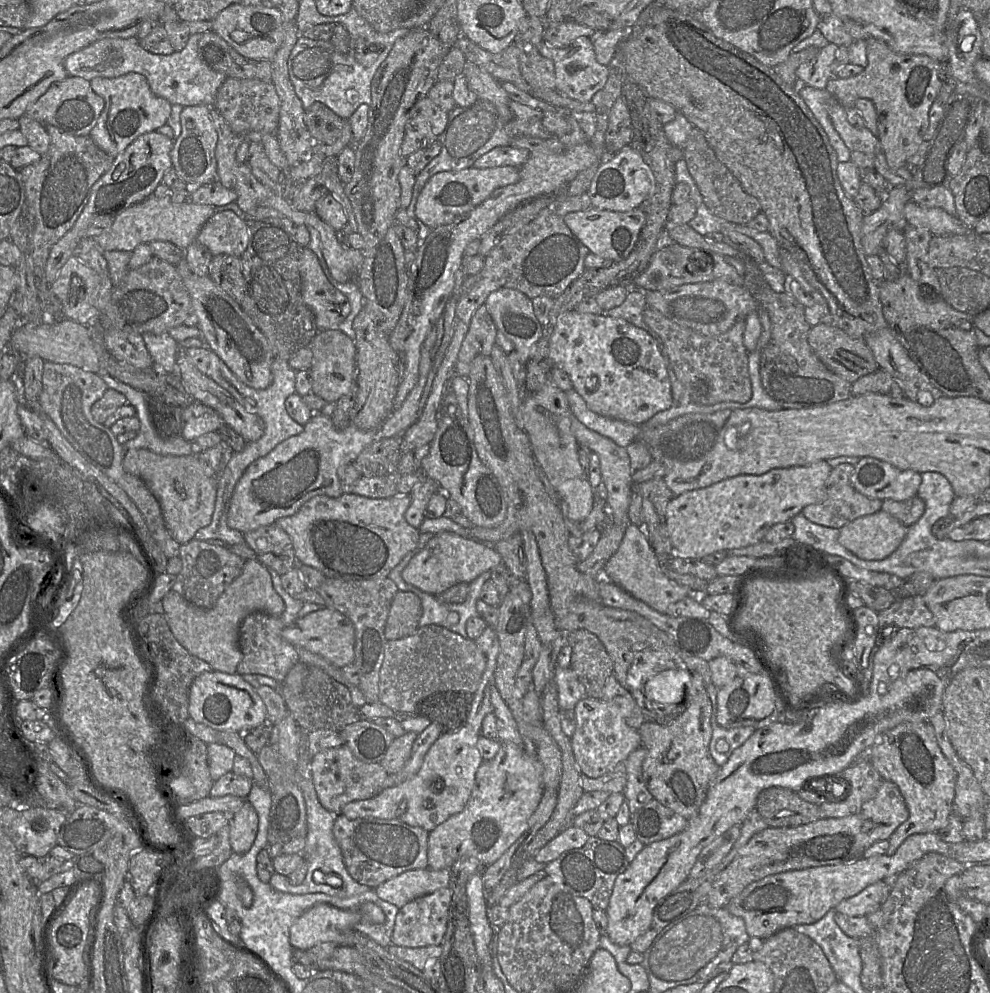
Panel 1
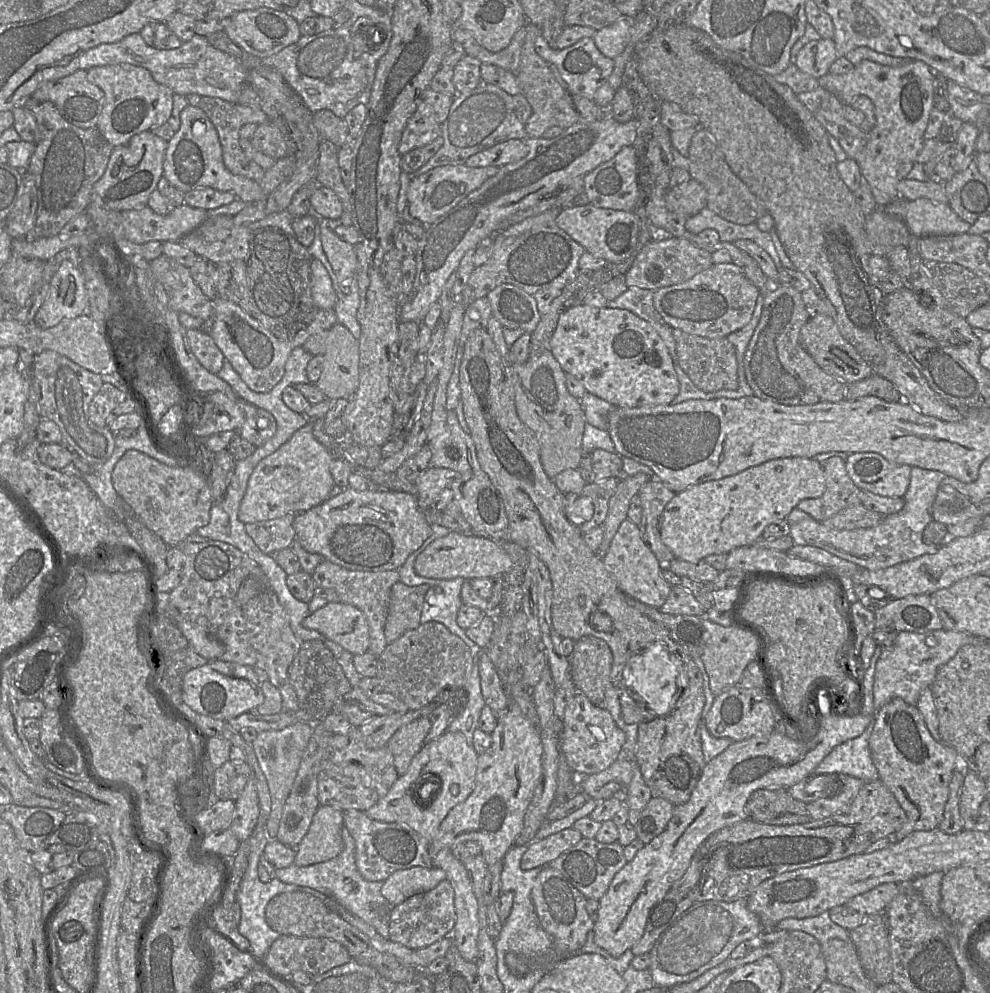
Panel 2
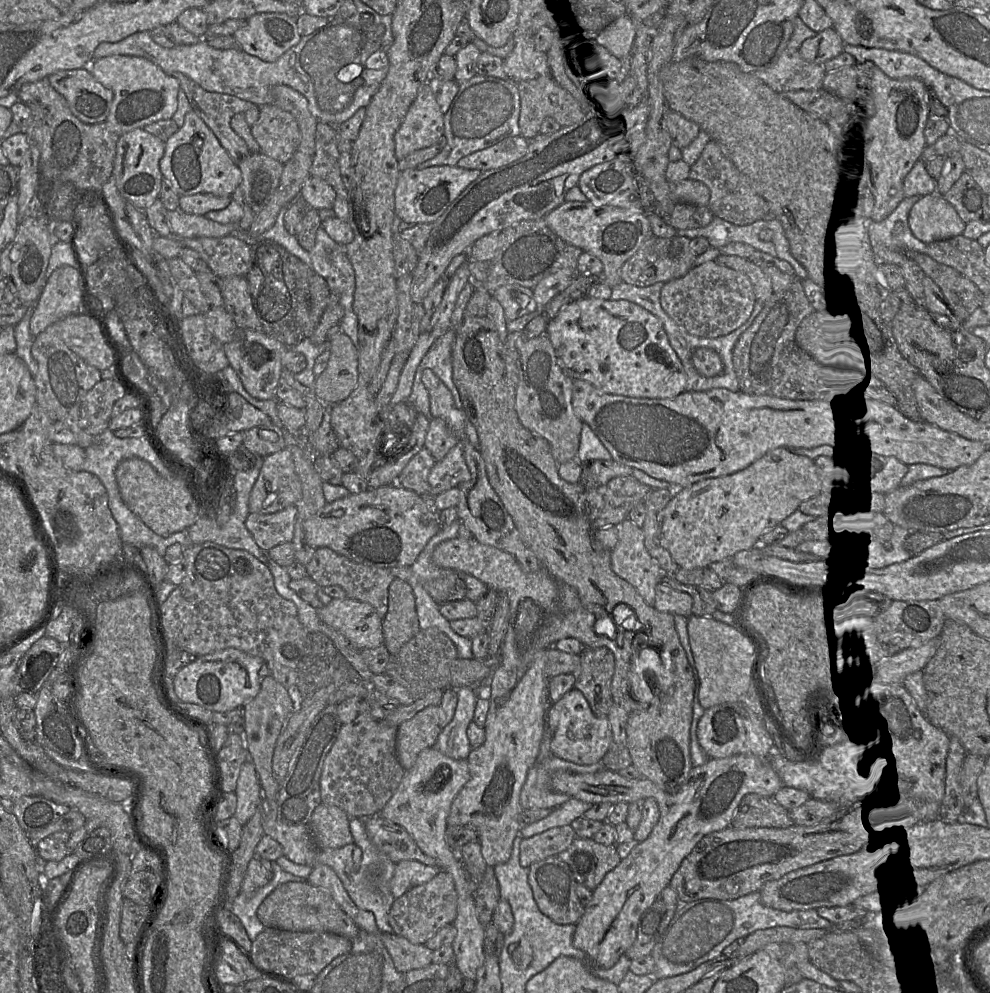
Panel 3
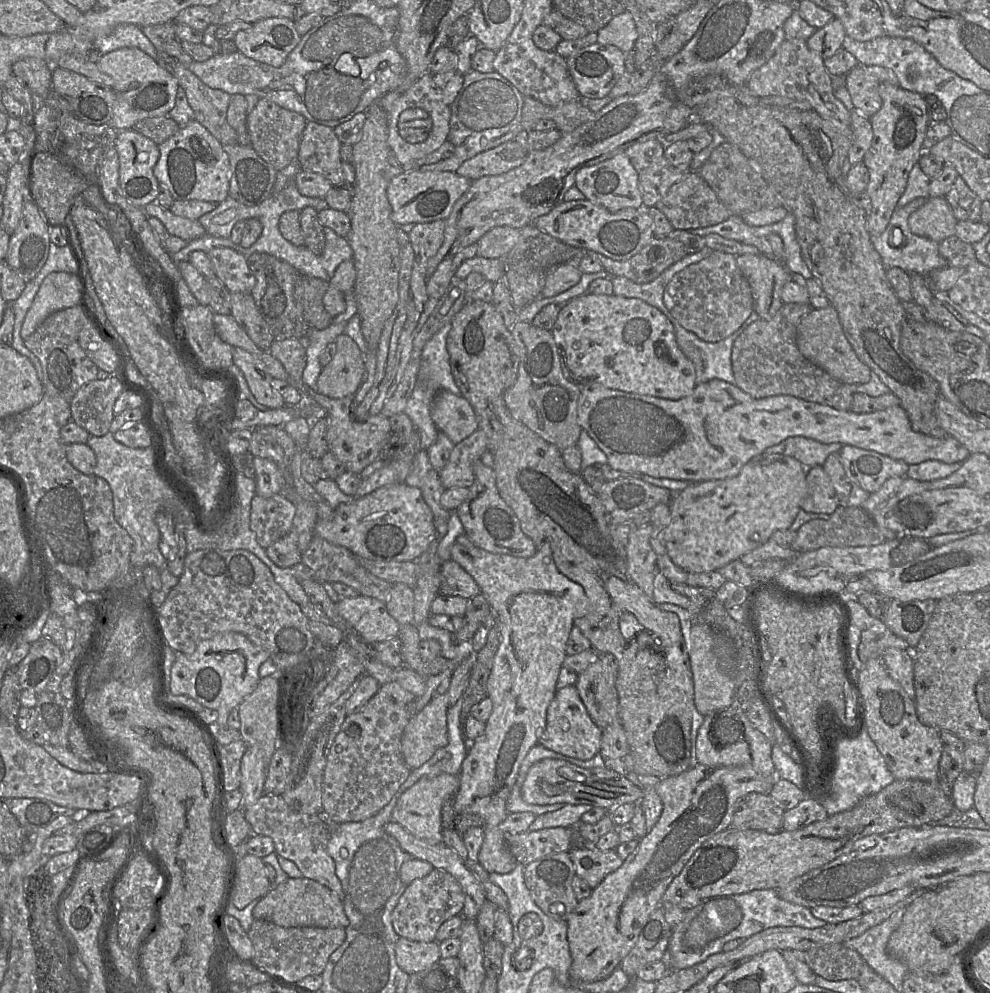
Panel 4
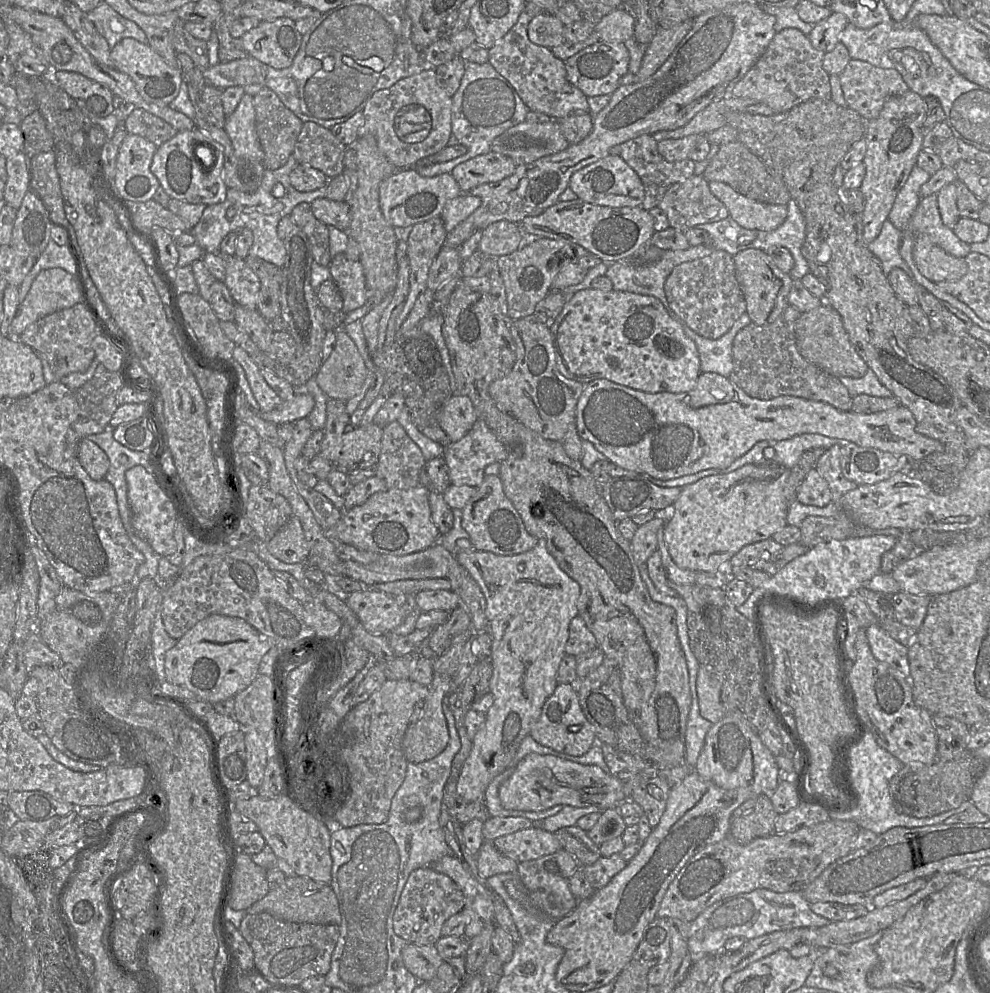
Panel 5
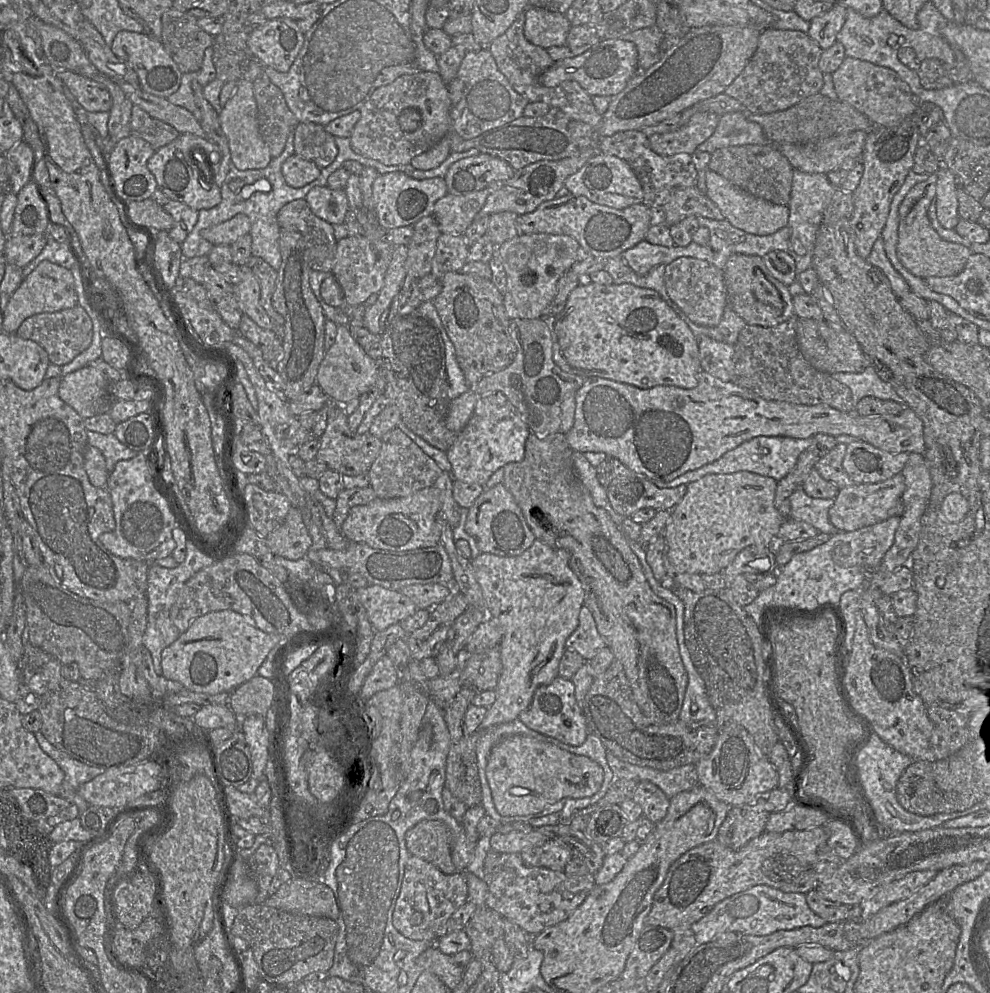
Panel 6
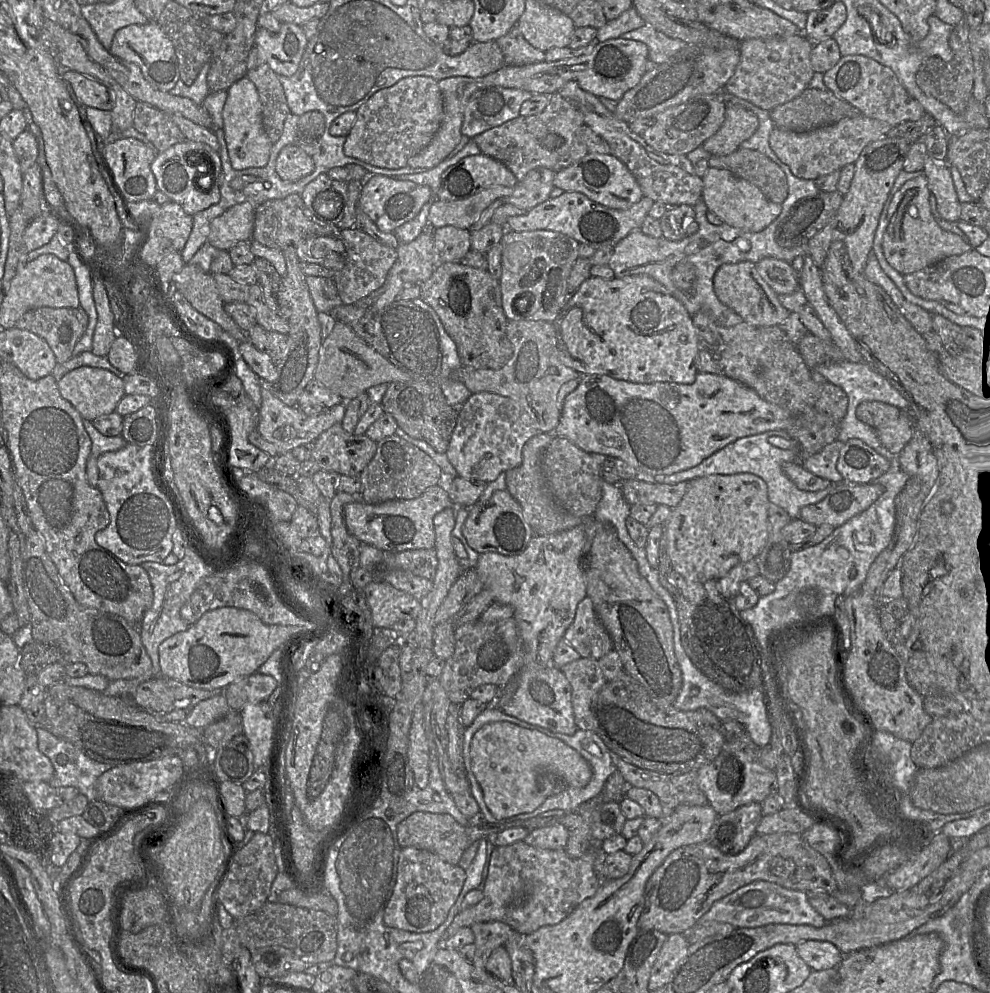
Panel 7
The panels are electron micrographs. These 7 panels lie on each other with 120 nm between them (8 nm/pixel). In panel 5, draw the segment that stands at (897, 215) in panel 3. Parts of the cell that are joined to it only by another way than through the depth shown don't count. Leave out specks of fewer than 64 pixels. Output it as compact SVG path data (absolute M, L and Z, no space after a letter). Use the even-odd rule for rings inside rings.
M937 194L921 198L910 221L910 231L925 234L930 240L954 257L966 258L971 252L969 244L961 241L953 229L945 226L941 220ZM887 219L882 226L880 234L868 244L868 249L880 261L885 275L888 275L894 268L900 268L912 279L912 272L899 253L900 242L901 232Z

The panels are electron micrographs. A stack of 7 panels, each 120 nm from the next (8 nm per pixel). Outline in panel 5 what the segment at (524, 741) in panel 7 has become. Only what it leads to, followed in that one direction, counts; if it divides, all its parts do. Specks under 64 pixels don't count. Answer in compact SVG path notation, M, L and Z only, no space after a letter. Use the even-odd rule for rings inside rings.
M530 753L519 761L512 775L499 787L498 796L501 805L507 810L543 811L555 805L573 807L597 806L600 810L617 807L625 801L623 782L617 777L606 773L597 765L584 765L555 755Z

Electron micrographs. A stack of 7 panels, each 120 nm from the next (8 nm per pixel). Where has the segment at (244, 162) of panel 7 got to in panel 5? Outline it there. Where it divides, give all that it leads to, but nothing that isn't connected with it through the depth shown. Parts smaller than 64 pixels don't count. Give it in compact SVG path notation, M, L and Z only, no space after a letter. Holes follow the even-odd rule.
M246 93L243 95L234 112L226 117L223 129L236 156L263 162L264 151L256 133L252 96Z

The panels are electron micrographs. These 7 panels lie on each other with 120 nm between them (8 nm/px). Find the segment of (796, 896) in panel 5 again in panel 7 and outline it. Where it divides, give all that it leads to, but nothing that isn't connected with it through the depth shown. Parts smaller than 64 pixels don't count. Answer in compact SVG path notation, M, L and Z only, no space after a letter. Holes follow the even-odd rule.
M763 880L751 882L714 902L697 923L709 926L711 922L728 923L735 928L756 928L768 924L807 924L821 928L827 923L810 905L806 892L787 889Z

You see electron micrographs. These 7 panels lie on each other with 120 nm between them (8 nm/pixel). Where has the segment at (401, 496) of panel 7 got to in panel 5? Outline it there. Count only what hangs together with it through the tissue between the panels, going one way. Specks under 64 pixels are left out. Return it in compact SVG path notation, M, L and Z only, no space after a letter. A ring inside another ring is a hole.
M398 420L383 428L375 475L385 481L387 489L409 489L420 485L426 463L422 451Z

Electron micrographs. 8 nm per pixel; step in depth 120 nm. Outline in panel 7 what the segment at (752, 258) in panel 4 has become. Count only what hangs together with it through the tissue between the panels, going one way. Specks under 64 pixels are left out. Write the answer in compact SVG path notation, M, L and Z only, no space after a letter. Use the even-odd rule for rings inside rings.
M750 261L721 265L714 276L714 291L718 299L755 327L780 325L791 314L779 302L778 295L760 276L756 264Z

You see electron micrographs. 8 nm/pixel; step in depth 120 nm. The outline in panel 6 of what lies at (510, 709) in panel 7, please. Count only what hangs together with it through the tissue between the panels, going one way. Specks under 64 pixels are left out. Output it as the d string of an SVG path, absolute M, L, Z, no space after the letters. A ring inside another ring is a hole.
M559 675L535 690L529 707L520 713L518 719L528 728L572 746L582 745L589 734L585 715L575 698L573 682Z

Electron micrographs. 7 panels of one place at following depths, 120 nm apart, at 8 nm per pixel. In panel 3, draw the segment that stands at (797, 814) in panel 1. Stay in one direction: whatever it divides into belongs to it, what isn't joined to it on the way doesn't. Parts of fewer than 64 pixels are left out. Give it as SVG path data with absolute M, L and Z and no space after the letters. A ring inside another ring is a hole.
M750 793L743 797L731 822L737 829L744 828L787 828L795 822L790 811L778 804L774 797Z

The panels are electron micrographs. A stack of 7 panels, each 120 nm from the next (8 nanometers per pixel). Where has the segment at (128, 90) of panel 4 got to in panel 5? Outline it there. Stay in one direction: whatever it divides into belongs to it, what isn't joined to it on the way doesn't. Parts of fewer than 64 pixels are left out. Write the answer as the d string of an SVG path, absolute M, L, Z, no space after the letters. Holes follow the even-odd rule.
M134 38L121 39L110 52L112 67L129 75L144 100L159 106L168 106L178 95L183 77L180 69L169 66L148 43Z

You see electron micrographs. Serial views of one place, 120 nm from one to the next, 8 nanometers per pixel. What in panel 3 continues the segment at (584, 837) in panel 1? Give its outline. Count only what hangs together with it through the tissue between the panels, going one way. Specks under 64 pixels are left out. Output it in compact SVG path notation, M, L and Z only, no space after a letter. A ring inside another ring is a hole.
M570 825L548 829L530 838L523 838L520 843L520 865L529 867L531 864L556 856L567 849L576 838Z

